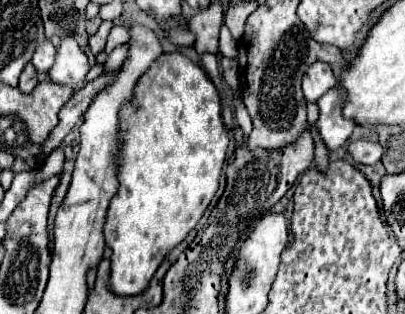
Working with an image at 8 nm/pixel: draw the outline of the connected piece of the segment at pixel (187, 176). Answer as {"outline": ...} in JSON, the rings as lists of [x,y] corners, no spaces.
{"outline":[[[164,52],[158,56],[140,78],[132,106],[122,110],[122,184],[112,198],[104,226],[106,246],[112,250],[110,292],[136,296],[146,290],[160,262],[192,232],[218,190],[228,142],[228,130],[220,112],[220,96],[208,74],[182,52]]]}

